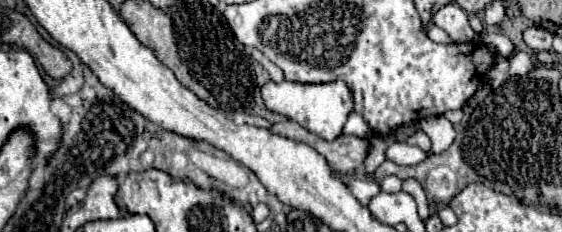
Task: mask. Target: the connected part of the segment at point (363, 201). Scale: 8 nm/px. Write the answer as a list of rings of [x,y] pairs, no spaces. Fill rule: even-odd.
[[[352,177],[348,181],[348,189],[354,193],[354,197],[360,201],[360,205],[368,207],[370,197],[380,193],[380,183],[374,179],[368,179],[368,177]]]

